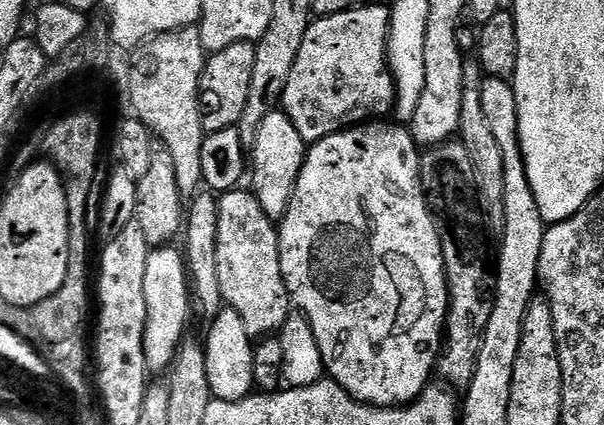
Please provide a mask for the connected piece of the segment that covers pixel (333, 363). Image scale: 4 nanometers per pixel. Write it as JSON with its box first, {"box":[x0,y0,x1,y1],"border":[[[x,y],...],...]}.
{"box":[278,120,450,407],"border":[[[371,120],[365,124],[352,126],[320,139],[307,149],[306,159],[300,168],[300,176],[296,180],[296,192],[292,192],[288,212],[278,226],[278,247],[280,268],[284,284],[290,293],[291,303],[306,317],[308,324],[312,324],[312,332],[320,348],[325,373],[356,401],[369,406],[392,407],[405,406],[416,401],[426,391],[426,387],[431,385],[438,355],[444,345],[450,290],[446,287],[446,269],[440,248],[440,236],[436,232],[436,224],[426,206],[426,197],[422,191],[418,163],[420,147],[405,125],[389,126],[388,123],[386,120]]]}

